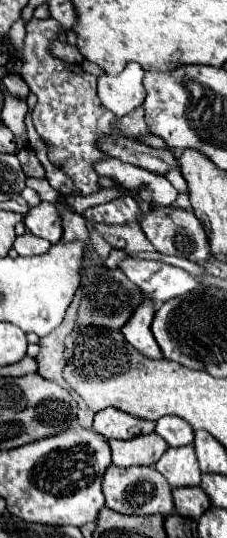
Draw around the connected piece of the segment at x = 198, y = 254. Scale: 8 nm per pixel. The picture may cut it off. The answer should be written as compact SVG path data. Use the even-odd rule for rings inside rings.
M153 207L141 219L141 227L143 227L145 237L155 247L155 251L159 251L163 255L183 257L183 259L189 259L193 263L197 263L197 261L203 263L211 257L207 235L205 235L201 223L199 223L199 219L189 211L181 211L177 207Z

